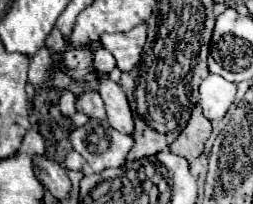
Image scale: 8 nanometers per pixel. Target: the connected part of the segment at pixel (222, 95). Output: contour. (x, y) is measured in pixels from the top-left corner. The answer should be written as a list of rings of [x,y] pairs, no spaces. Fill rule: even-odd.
[[[208,75],[200,85],[200,107],[210,121],[222,119],[234,97],[236,83],[230,83],[220,75]]]

